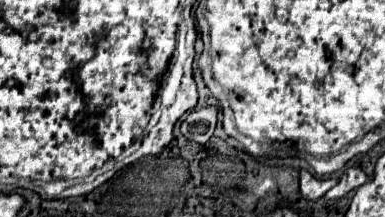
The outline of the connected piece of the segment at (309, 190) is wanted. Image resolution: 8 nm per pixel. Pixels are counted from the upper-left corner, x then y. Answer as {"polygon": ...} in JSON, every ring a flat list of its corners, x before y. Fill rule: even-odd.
{"polygon":[[301,171,301,195,305,199,319,199,323,197,333,185,339,183,337,177,329,177,329,179,319,179,307,171]]}

